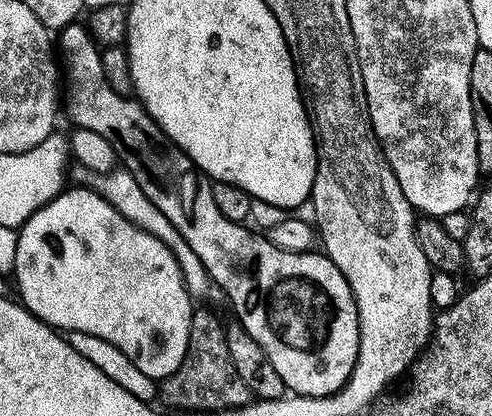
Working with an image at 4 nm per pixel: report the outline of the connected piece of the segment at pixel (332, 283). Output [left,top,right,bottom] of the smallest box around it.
[57,22,359,398]

